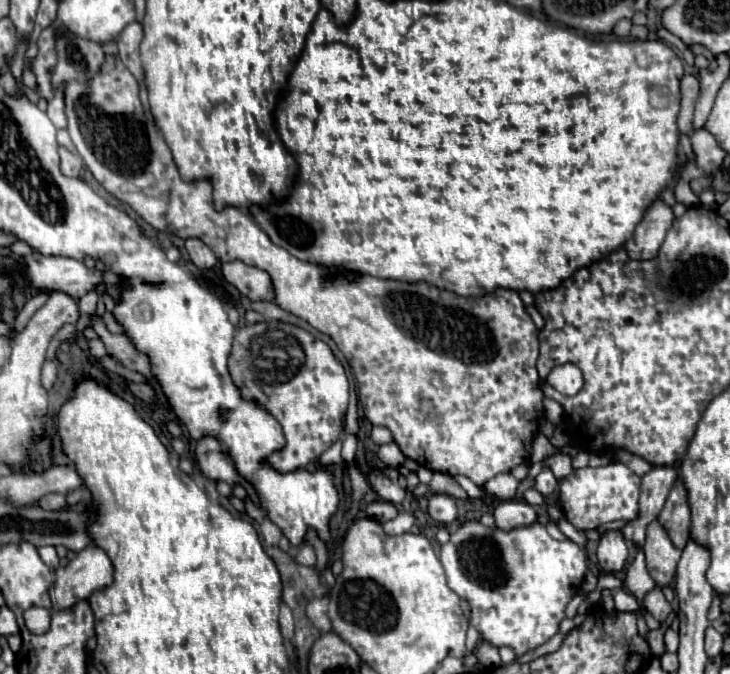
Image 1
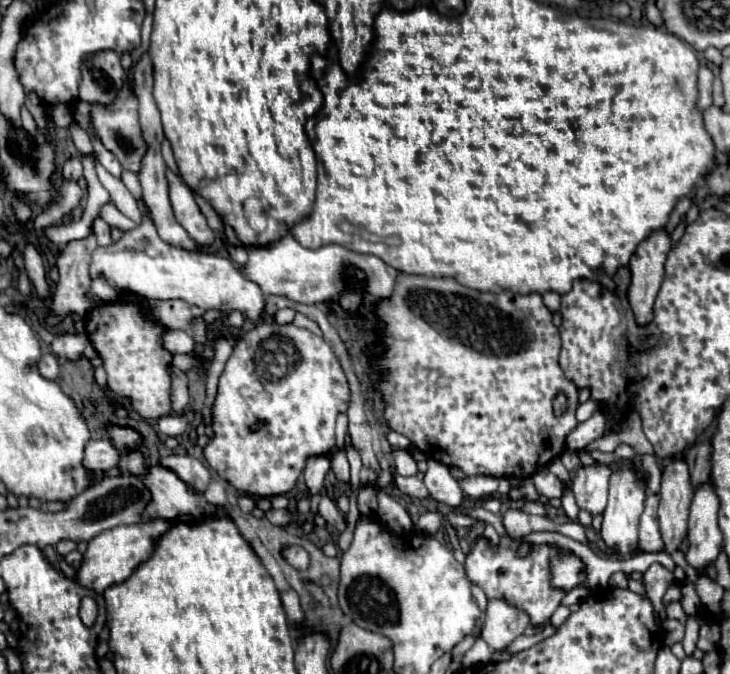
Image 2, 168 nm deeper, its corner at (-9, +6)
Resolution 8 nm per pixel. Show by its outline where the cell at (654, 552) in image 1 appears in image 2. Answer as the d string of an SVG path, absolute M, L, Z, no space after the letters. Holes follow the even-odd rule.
M673 460L661 478L661 502L659 502L659 530L663 536L663 552L673 554L685 534L689 522L689 506L693 500L693 488L689 484L689 468L685 460Z

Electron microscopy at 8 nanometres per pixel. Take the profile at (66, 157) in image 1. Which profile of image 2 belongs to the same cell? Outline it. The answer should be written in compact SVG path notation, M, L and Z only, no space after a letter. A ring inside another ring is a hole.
M69 158L65 164L63 164L63 176L67 178L67 180L79 180L79 178L83 178L83 164L81 164L81 160L79 158Z

